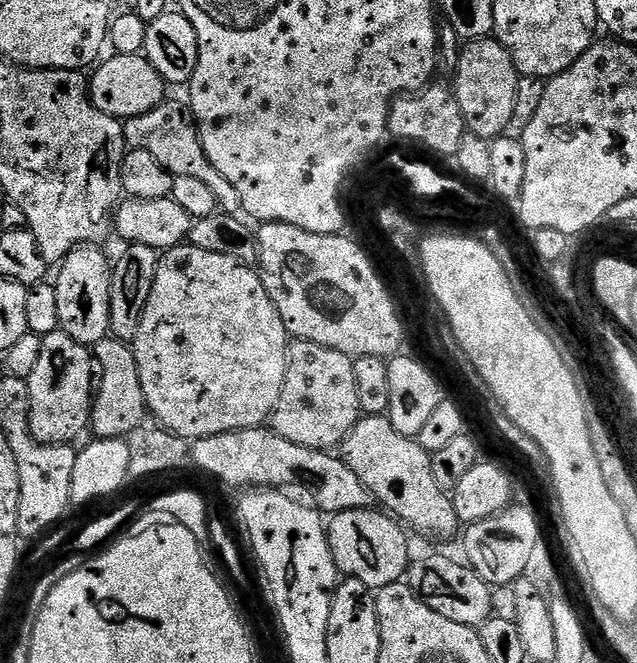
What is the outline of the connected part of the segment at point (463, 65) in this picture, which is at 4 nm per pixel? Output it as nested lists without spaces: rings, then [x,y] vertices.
[[[495,38],[474,40],[463,45],[460,54],[460,65],[454,77],[454,91],[458,98],[458,106],[462,106],[462,118],[465,129],[471,135],[489,142],[497,136],[505,135],[509,131],[508,123],[514,114],[514,98],[518,94],[518,82],[521,75],[516,71],[510,54]]]

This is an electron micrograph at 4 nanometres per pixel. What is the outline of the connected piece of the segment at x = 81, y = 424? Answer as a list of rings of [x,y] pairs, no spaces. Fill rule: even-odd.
[[[59,330],[41,339],[42,354],[28,376],[30,390],[30,410],[28,411],[28,433],[39,444],[72,444],[89,427],[92,419],[92,401],[94,399],[94,356],[89,345],[74,342],[70,334]]]

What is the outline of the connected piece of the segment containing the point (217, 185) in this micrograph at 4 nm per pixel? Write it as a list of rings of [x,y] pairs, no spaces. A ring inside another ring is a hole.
[[[172,98],[165,99],[163,104],[158,105],[141,116],[135,116],[123,121],[124,143],[129,149],[141,148],[154,158],[158,158],[160,165],[167,170],[172,177],[195,178],[203,182],[213,192],[216,199],[216,207],[227,216],[240,216],[243,213],[242,198],[238,198],[238,190],[214,170],[214,162],[206,158],[206,150],[200,141],[200,132],[196,128],[196,119],[192,117],[192,109],[187,103],[179,104]]]

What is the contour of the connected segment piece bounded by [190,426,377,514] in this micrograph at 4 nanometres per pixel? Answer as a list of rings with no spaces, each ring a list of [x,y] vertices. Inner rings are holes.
[[[268,426],[223,432],[191,441],[190,460],[206,475],[235,490],[254,487],[301,492],[296,494],[324,514],[377,507],[374,494],[366,490],[362,478],[358,478],[339,455],[322,448],[298,446],[298,442],[282,438]]]

